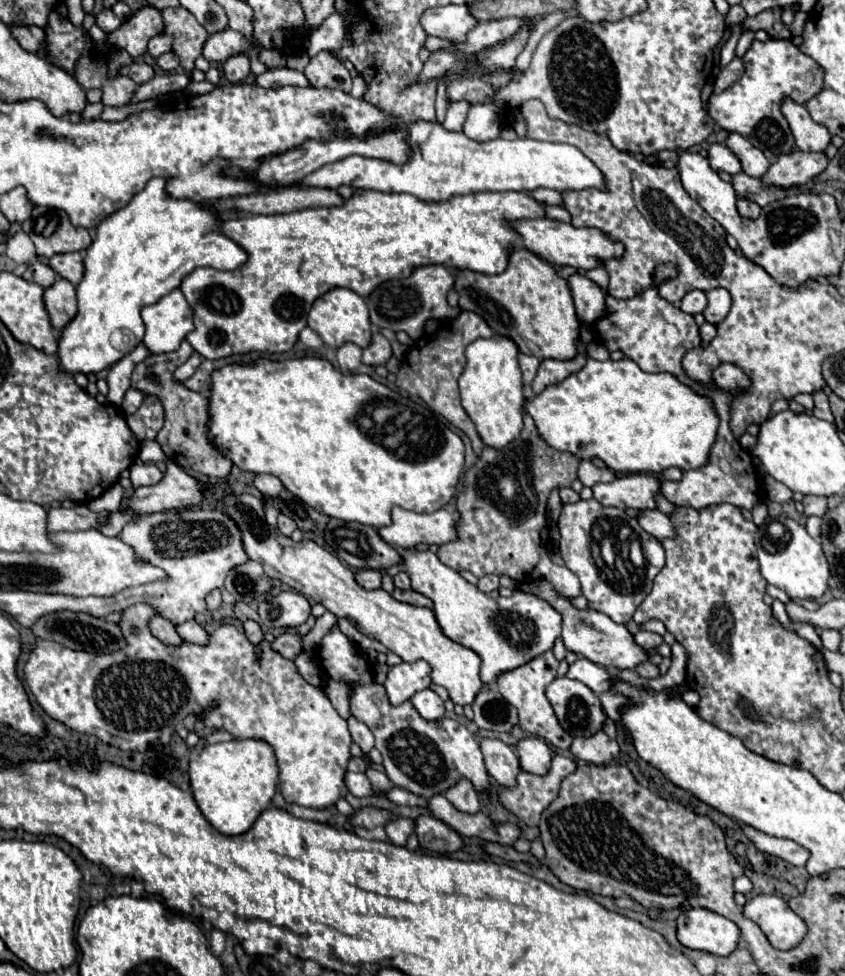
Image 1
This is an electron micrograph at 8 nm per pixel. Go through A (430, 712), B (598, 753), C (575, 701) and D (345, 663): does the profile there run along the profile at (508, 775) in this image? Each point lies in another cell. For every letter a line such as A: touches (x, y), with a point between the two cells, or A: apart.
A: apart
B: apart
C: apart
D: touches (483, 757)

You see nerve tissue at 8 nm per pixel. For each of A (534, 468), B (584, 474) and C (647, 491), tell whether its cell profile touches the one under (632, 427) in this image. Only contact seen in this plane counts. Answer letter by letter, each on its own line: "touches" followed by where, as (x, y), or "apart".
A: touches (545, 441)
B: touches (612, 470)
C: touches (635, 472)

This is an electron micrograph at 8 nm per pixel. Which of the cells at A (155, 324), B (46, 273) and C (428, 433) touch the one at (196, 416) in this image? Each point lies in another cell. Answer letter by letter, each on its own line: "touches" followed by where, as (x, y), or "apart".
A: touches (169, 352)
B: apart
C: touches (210, 440)

